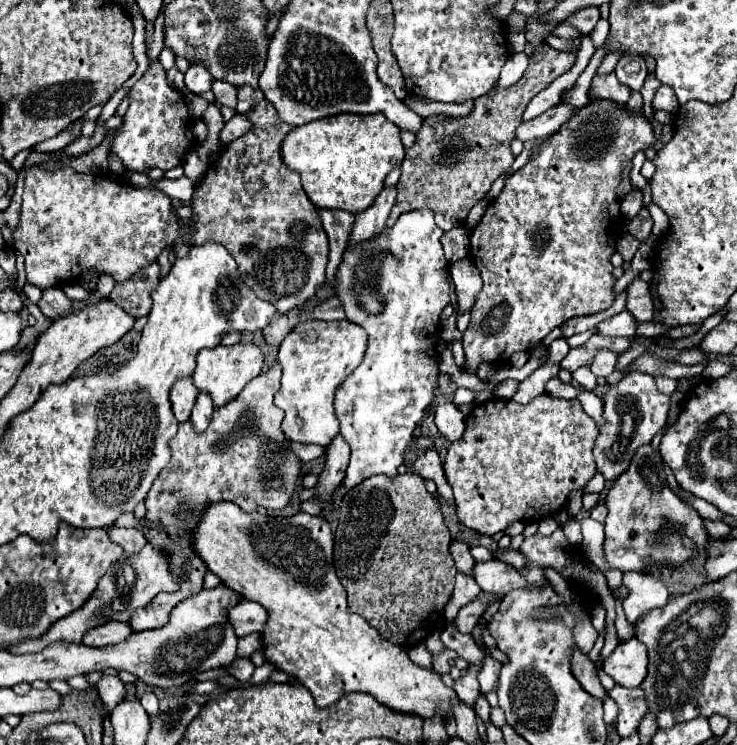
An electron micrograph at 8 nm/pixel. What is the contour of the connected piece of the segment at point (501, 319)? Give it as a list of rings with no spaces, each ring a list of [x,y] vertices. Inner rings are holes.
[[[601,99],[601,101],[591,101],[587,103],[585,107],[581,109],[575,109],[575,113],[571,115],[571,119],[567,123],[561,125],[561,129],[557,133],[553,133],[549,139],[545,139],[541,145],[537,145],[529,157],[529,163],[523,165],[519,171],[515,171],[511,177],[507,177],[505,181],[505,187],[503,191],[499,193],[499,197],[495,197],[479,225],[471,231],[471,247],[469,247],[469,255],[473,259],[473,263],[477,265],[477,269],[481,271],[481,279],[483,279],[483,289],[481,293],[477,295],[477,301],[471,309],[471,323],[463,335],[463,349],[465,349],[465,357],[467,357],[467,365],[465,369],[475,373],[479,363],[481,361],[509,361],[509,357],[515,353],[515,351],[527,351],[531,349],[535,343],[543,341],[545,335],[549,335],[555,327],[559,327],[561,323],[565,323],[567,319],[571,317],[579,317],[579,315],[593,315],[593,313],[599,313],[607,307],[613,305],[615,301],[615,277],[613,277],[613,265],[611,265],[611,255],[615,253],[615,243],[617,243],[617,237],[621,233],[621,227],[625,217],[621,213],[621,201],[617,197],[617,189],[623,181],[623,169],[625,165],[635,157],[637,151],[647,151],[649,147],[653,147],[657,141],[655,137],[655,129],[653,129],[653,123],[651,119],[645,115],[645,113],[633,113],[631,109],[627,109],[625,105],[617,103],[617,101],[611,101],[611,99]]]

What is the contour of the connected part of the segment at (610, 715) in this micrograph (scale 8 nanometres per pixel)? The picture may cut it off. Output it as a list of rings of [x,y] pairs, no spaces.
[[[607,697],[603,702],[603,719],[606,724],[611,724],[616,721],[618,716],[618,706],[611,697]]]

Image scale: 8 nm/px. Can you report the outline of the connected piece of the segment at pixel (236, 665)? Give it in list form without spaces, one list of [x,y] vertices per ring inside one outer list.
[[[235,659],[231,665],[227,665],[227,667],[223,667],[229,675],[233,675],[235,679],[239,679],[239,681],[243,681],[243,683],[247,683],[249,679],[251,679],[251,675],[253,675],[253,669],[255,669],[255,665],[251,663],[251,659]]]

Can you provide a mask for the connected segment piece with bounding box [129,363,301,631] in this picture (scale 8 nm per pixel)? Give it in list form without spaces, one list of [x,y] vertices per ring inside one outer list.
[[[275,363],[247,383],[235,401],[215,409],[211,425],[203,433],[195,433],[191,421],[179,423],[179,433],[169,443],[171,461],[161,469],[145,499],[145,517],[161,521],[165,529],[149,529],[143,533],[153,545],[167,551],[173,575],[181,575],[181,587],[175,593],[159,593],[147,607],[137,609],[129,621],[133,631],[163,627],[177,603],[203,589],[203,575],[207,573],[207,567],[191,549],[191,529],[197,525],[199,513],[209,503],[233,501],[245,511],[255,511],[257,507],[283,509],[289,503],[289,497],[297,487],[301,461],[289,451],[287,437],[281,431],[283,411],[273,403],[279,381],[281,367]]]

